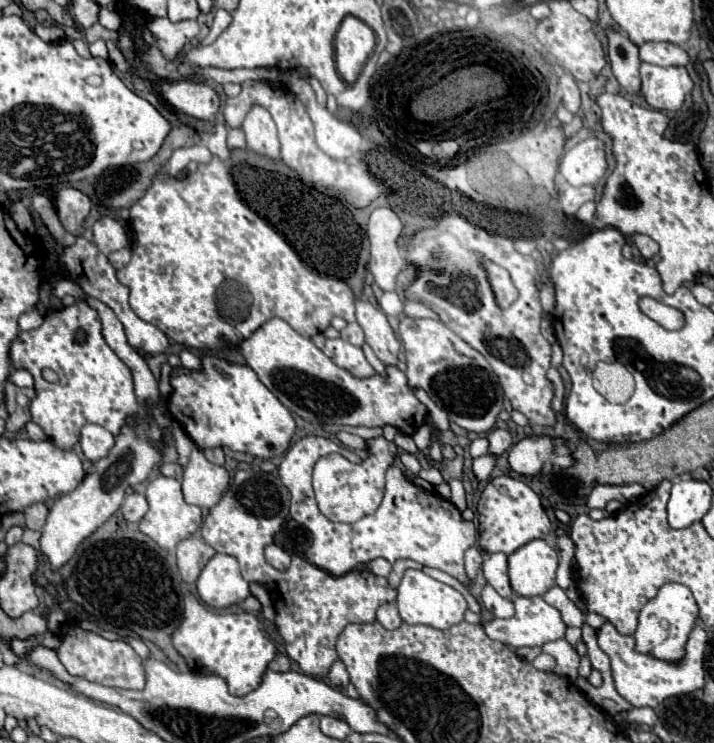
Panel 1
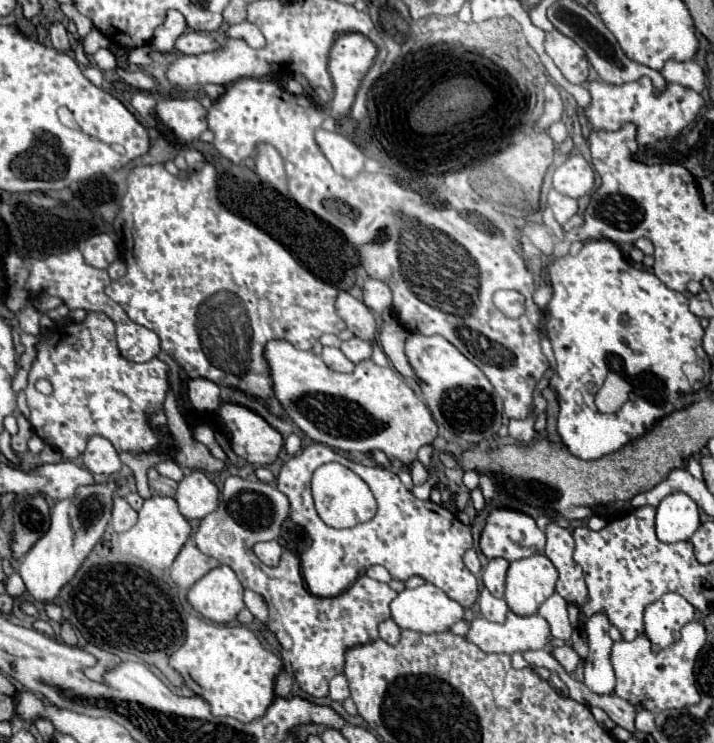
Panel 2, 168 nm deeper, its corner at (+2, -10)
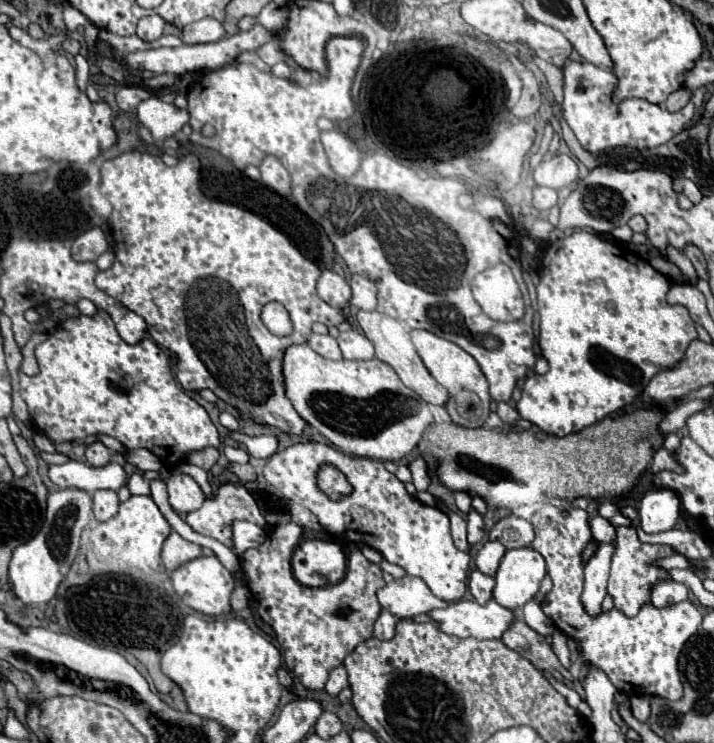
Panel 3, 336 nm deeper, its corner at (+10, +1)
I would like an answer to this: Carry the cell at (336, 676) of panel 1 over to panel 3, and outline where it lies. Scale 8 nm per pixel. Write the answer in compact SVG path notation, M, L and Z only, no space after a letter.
M338 666L338 668L334 668L330 672L330 678L326 682L326 692L332 694L332 696L336 696L344 688L348 688L348 672L346 672L344 666Z

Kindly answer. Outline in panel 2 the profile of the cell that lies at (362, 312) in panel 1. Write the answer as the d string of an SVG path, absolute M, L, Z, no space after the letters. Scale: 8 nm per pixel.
M340 291L338 301L336 301L336 311L338 315L344 319L346 327L360 337L362 341L368 341L372 345L376 345L376 337L378 337L378 325L376 319L372 315L372 311L358 299L354 299L350 293Z

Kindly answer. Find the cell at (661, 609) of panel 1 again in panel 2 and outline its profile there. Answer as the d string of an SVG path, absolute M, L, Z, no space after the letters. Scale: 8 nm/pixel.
M666 593L644 611L644 635L654 643L654 651L664 651L678 641L686 623L694 619L694 607L678 593Z

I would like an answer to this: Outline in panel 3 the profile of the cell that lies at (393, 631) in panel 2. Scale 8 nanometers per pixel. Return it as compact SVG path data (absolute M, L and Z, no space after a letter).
M382 610L380 618L374 624L374 636L378 640L392 640L394 638L394 628L396 628L396 616L390 614L388 610Z

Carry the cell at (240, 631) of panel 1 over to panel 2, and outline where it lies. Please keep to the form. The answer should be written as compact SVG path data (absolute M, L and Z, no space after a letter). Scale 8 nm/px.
M196 615L188 617L186 641L170 655L170 665L196 695L210 703L212 715L228 715L244 723L264 715L274 701L274 679L284 669L282 661L266 651L250 629L206 623Z

